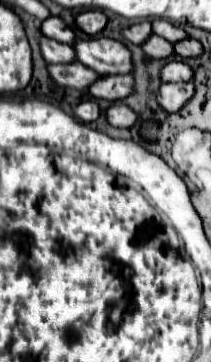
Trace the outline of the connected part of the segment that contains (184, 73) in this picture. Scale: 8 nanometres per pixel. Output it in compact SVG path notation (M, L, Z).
M168 62L160 70L160 80L162 82L190 82L192 80L192 70L184 62Z

